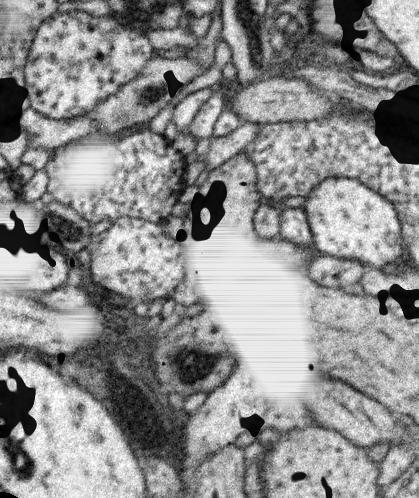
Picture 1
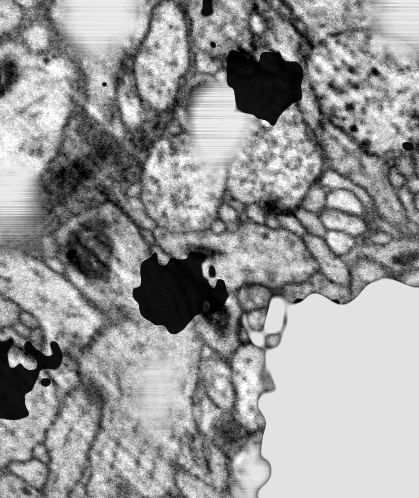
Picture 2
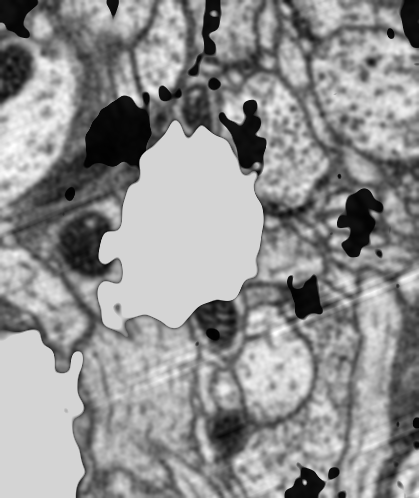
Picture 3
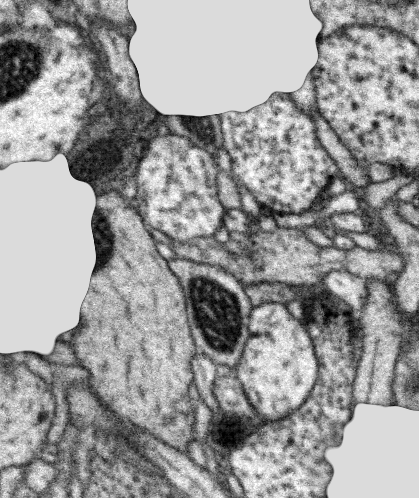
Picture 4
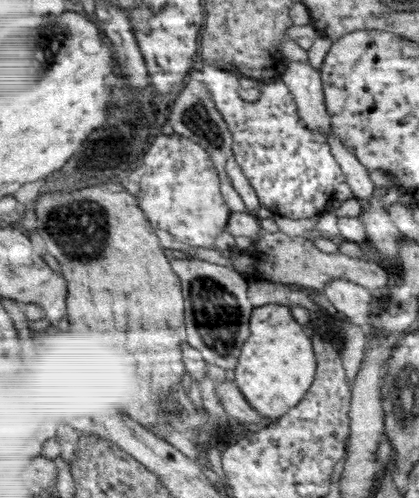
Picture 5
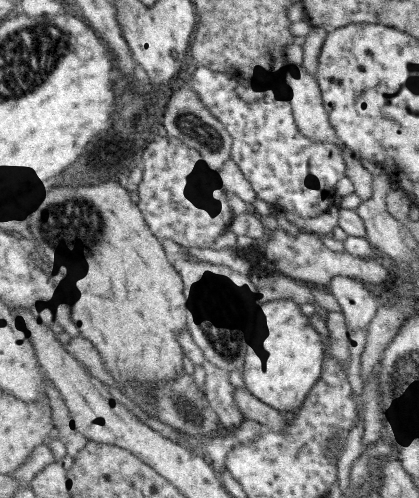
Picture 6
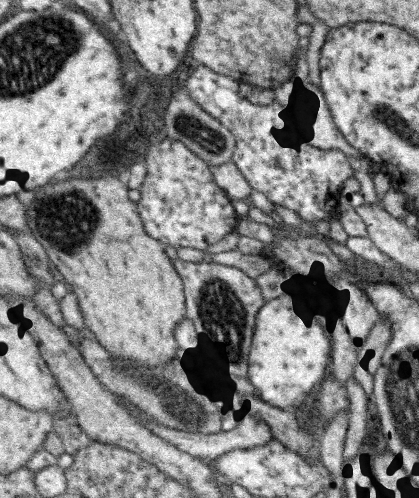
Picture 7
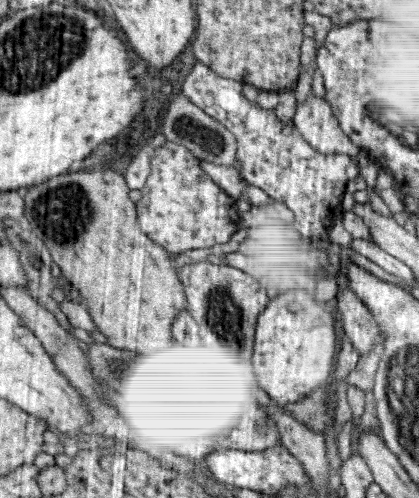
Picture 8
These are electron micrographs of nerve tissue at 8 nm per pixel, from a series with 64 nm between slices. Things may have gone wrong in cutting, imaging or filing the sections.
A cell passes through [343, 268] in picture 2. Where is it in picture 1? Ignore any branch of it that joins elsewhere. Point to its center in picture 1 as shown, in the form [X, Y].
[222, 147]

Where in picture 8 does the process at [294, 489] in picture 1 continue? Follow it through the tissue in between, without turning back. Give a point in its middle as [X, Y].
[1, 436]

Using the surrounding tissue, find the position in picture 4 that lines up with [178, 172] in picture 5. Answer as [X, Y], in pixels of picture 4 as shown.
[175, 173]

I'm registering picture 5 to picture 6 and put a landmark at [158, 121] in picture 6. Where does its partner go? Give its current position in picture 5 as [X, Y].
[163, 119]

